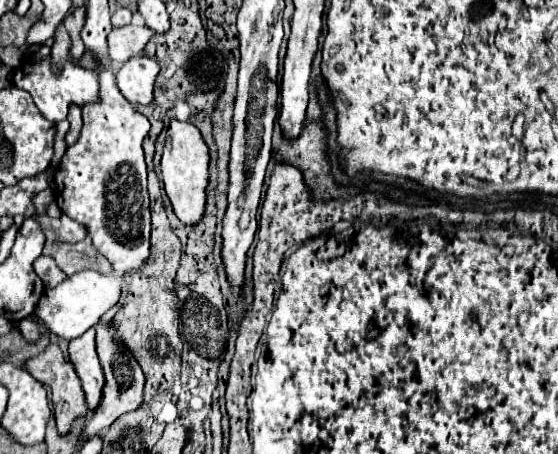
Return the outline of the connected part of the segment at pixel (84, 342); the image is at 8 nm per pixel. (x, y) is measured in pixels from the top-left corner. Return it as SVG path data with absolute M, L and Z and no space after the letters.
M92 327L82 337L72 339L68 345L68 355L76 369L76 375L82 381L88 407L96 409L102 399L102 387L104 387L104 375L96 353L96 329Z

